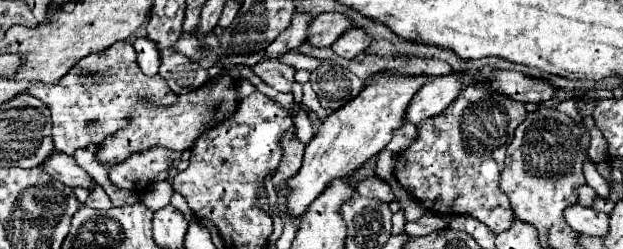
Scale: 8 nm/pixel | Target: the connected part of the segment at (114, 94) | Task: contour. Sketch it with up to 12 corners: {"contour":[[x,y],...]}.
{"contour":[[118,41],[58,85],[30,93],[50,109],[66,155],[126,127],[140,99],[170,107],[160,75]]}

